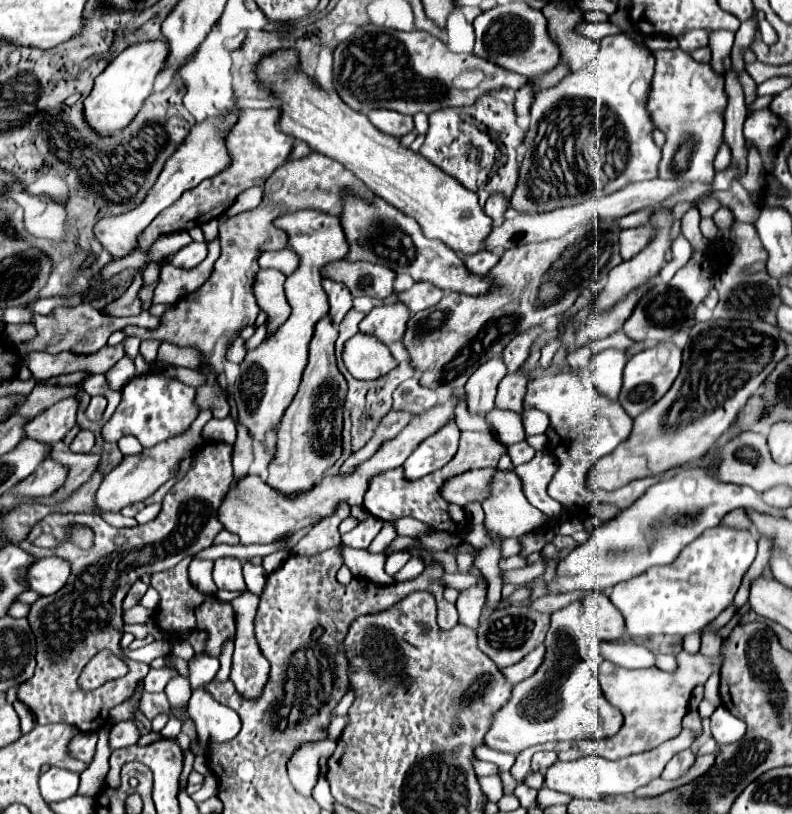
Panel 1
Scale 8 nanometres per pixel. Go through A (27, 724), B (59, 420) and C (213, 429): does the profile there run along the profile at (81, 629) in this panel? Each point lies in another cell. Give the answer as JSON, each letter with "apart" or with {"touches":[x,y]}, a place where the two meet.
{"A":{"touches":[28,709]},"B":"apart","C":{"touches":[222,441]}}

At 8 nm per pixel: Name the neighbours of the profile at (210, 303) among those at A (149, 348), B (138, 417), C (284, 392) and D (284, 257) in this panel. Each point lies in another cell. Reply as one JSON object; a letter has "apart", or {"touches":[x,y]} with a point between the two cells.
{"A":{"touches":[153,339]},"B":{"touches":[194,401]},"C":{"touches":[292,212]},"D":{"touches":[265,251]}}

